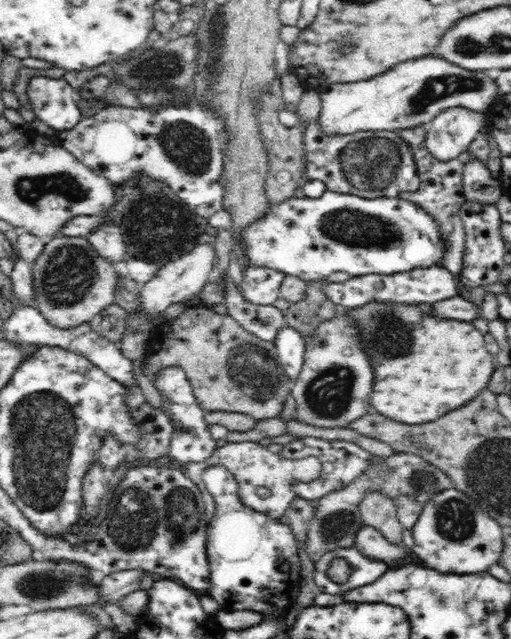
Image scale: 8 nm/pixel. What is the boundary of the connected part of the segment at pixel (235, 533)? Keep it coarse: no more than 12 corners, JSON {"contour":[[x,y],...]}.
{"contour":[[232,473],[202,475],[213,598],[288,612],[300,594],[292,527],[240,505]]}

